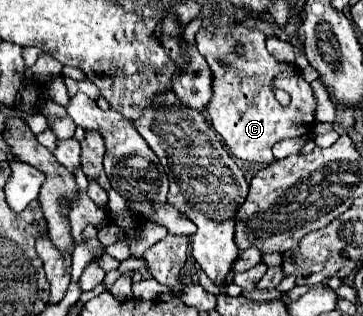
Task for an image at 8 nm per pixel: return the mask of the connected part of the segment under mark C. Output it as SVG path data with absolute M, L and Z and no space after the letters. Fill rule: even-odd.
M207 25L197 33L197 49L205 55L211 71L213 71L213 97L209 107L209 123L211 127L223 137L231 155L241 159L243 163L273 163L271 147L287 137L299 137L313 131L313 111L315 111L315 97L309 83L301 77L301 71L295 65L279 63L271 57L265 49L265 33L259 29L249 29L247 25L231 25L231 27L213 27ZM243 45L243 55L235 55L231 47ZM275 89L283 89L291 95L289 105L281 105L275 99Z

